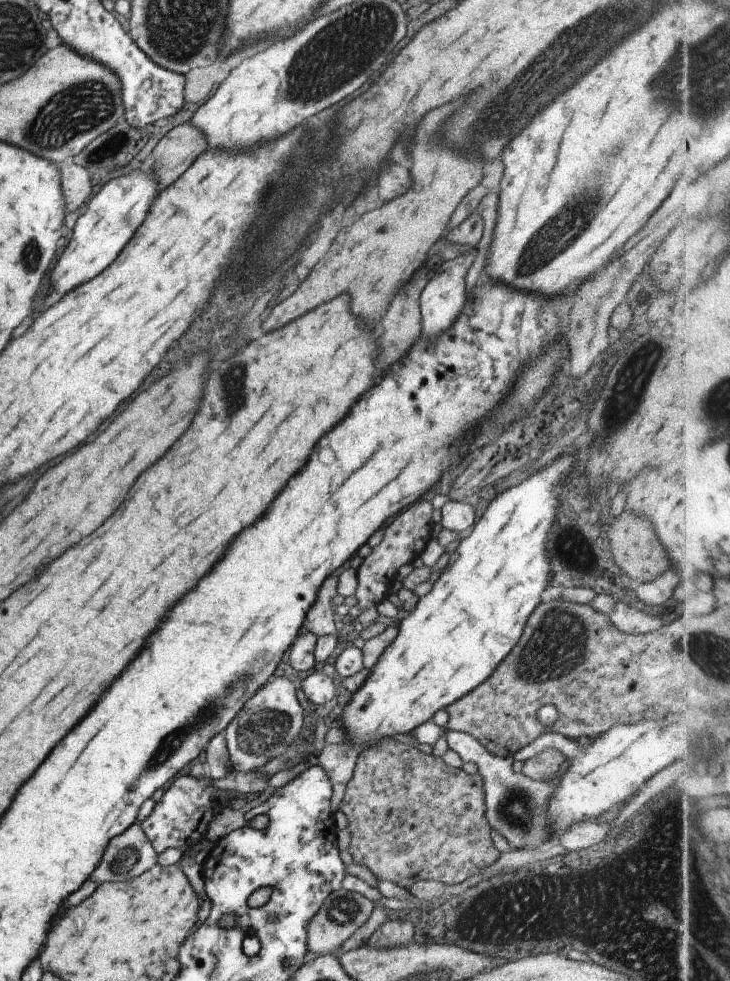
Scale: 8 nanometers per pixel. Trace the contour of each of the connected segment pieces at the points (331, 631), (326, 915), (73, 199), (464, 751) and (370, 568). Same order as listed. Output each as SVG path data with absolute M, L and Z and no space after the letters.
M330 576L322 590L318 592L317 601L309 608L306 613L306 618L304 621L304 628L308 632L315 634L317 637L336 635L336 626L334 625L334 614L332 598L336 596L339 592L337 591L337 586L339 583L339 578L336 576Z
M340 888L331 892L313 916L313 919L306 925L308 950L323 955L328 955L329 952L334 953L345 940L348 940L370 918L373 905L374 902L370 901L366 895L356 891Z
M59 165L61 172L61 187L66 201L66 212L74 212L80 206L86 205L92 197L92 184L90 183L90 174L86 168L80 165L68 166Z
M447 730L446 738L449 748L456 752L464 763L474 762L478 766L477 773L483 778L483 793L485 796L484 816L491 830L493 829L500 836L503 836L514 850L519 848L528 850L537 849L553 838L551 826L547 821L547 806L552 795L556 792L560 781L563 779L562 775L549 781L533 781L522 771L514 772L512 763L515 757L494 756L478 739L475 739L468 733Z
M420 502L420 504L410 506L406 512L398 514L394 518L394 522L386 528L386 534L381 543L372 549L372 553L368 557L364 558L362 565L357 570L357 589L354 594L362 610L374 608L384 598L387 598L388 592L396 580L398 568L404 564L411 564L420 557L431 540L434 525L432 511L430 502Z

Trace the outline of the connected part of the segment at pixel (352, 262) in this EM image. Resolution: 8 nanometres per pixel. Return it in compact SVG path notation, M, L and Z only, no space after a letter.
M452 102L436 108L422 120L412 146L414 188L410 188L404 196L390 200L382 208L360 216L352 226L342 228L332 248L312 268L310 276L300 284L300 288L288 300L280 302L264 320L264 332L278 330L340 294L350 296L350 310L364 326L374 326L382 320L396 292L416 274L420 266L427 265L430 248L442 237L450 216L462 198L483 179L484 166L480 162L470 162L466 156L460 156L448 148L444 148L442 154L440 144L434 140L442 118L446 120L450 112L458 108L458 104L460 102Z

